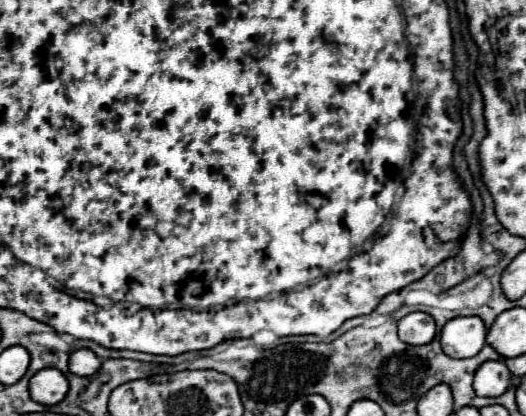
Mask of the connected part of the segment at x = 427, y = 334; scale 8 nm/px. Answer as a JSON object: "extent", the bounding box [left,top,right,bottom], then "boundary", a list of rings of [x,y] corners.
{"extent":[398,312,436,344],"boundary":[[[412,312],[398,322],[398,336],[406,344],[428,344],[436,334],[436,324],[426,312]]]}

